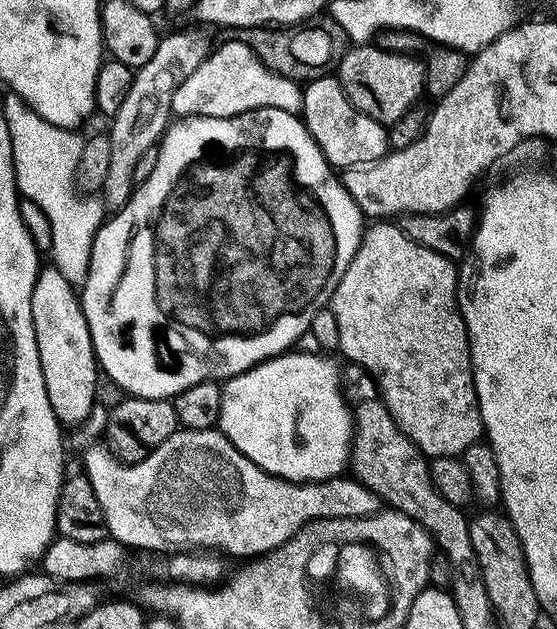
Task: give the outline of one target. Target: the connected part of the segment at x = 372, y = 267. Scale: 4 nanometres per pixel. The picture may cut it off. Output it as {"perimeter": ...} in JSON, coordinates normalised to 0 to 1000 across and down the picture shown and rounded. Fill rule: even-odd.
{"perimeter":[[[684,350],[670,361],[654,367],[645,394],[623,420],[623,432],[609,445],[594,475],[594,491],[601,496],[601,509],[609,515],[609,556],[627,568],[625,574],[636,582],[650,582],[670,601],[677,614],[677,623],[691,639],[695,655],[709,668],[709,674],[741,704],[750,709],[756,720],[770,728],[803,725],[817,728],[829,722],[846,706],[853,706],[867,690],[864,674],[864,650],[853,623],[853,604],[849,603],[849,580],[846,579],[846,560],[842,558],[842,529],[835,520],[835,510],[828,501],[828,491],[820,482],[820,444],[824,440],[822,424],[810,412],[797,410],[788,401],[747,386],[738,377],[720,366],[718,358],[698,350]]]}

